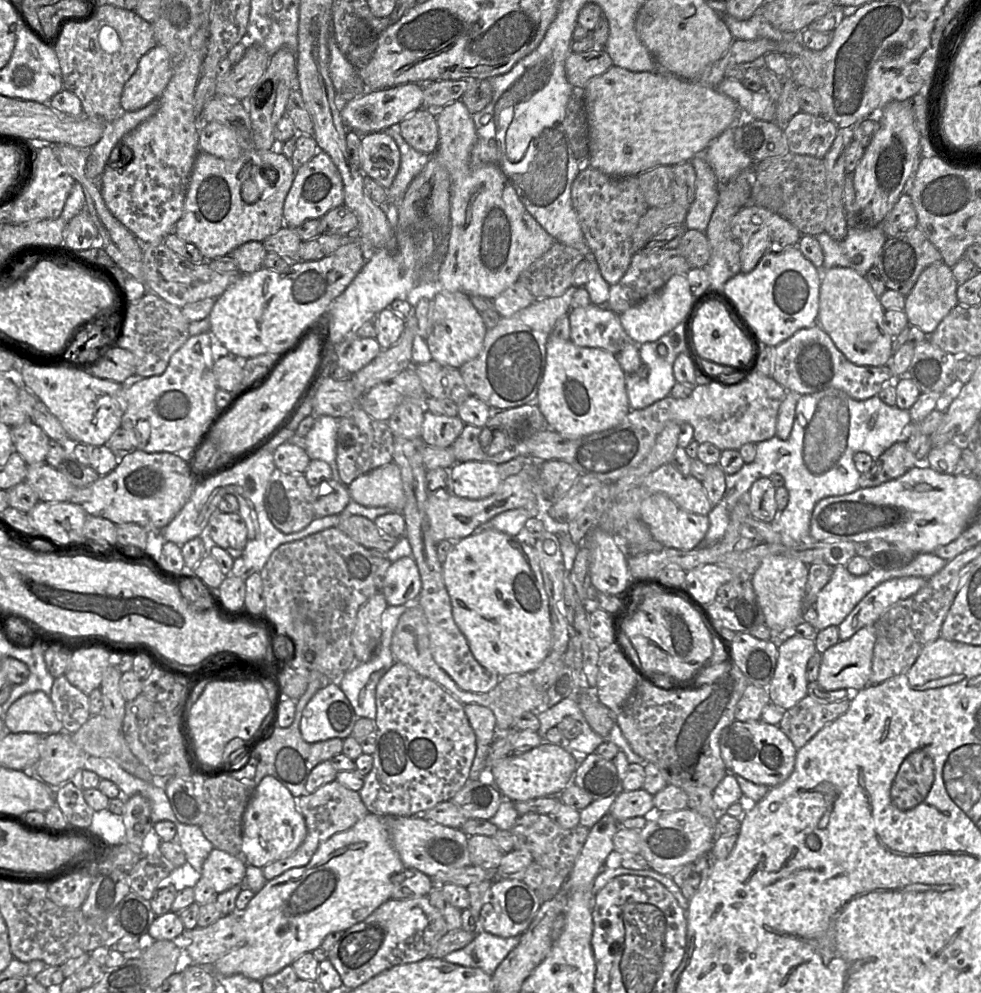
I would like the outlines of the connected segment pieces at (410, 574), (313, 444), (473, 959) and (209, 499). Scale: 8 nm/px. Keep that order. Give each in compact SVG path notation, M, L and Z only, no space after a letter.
M411 556L392 562L381 592L390 606L411 605L417 600L421 588L419 570Z
M316 416L313 427L305 436L305 451L311 460L325 461L331 467L332 479L341 482L336 462L338 419Z
M481 931L467 946L447 954L444 960L466 967L480 968L492 976L519 942L520 935L503 938Z
M262 449L250 459L236 465L230 470L210 477L206 480L196 482L192 494L179 513L172 521L157 532L164 541L172 541L178 545L196 536L205 536L205 527L210 516L218 509L218 504L225 494L233 494L239 502L238 513L244 519L247 527L247 543L242 557L251 562L255 572L260 572L273 551L280 545L306 538L322 530L337 527L340 515L315 517L313 521L303 530L295 533L285 534L278 530L270 521L264 506L264 495L270 476L276 469L273 452Z

